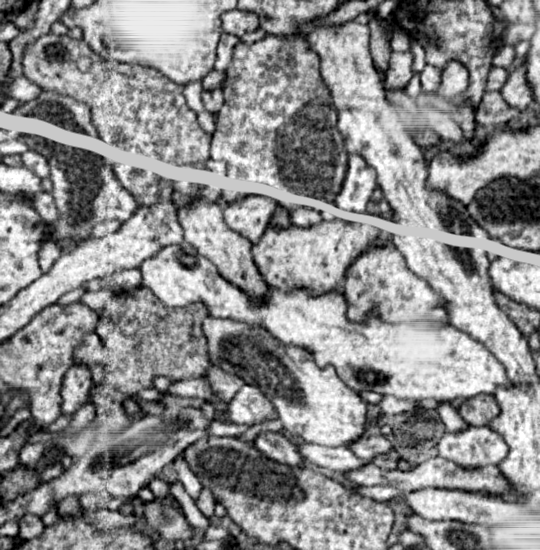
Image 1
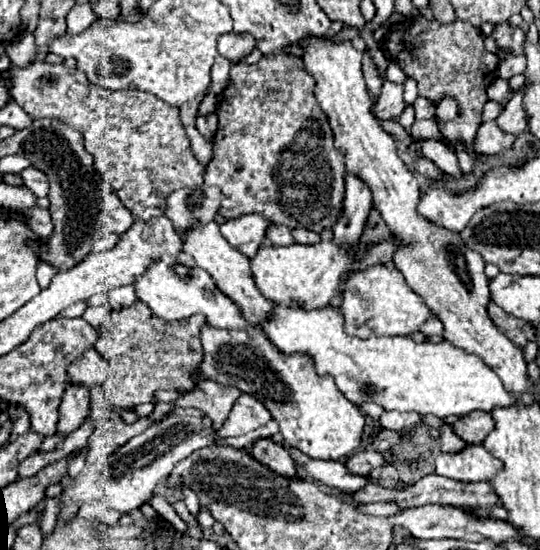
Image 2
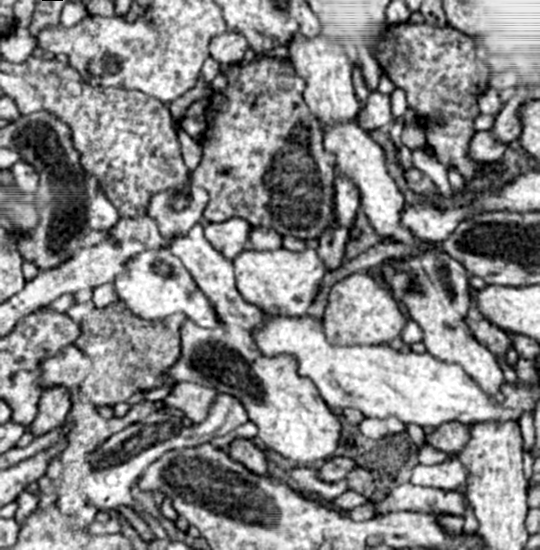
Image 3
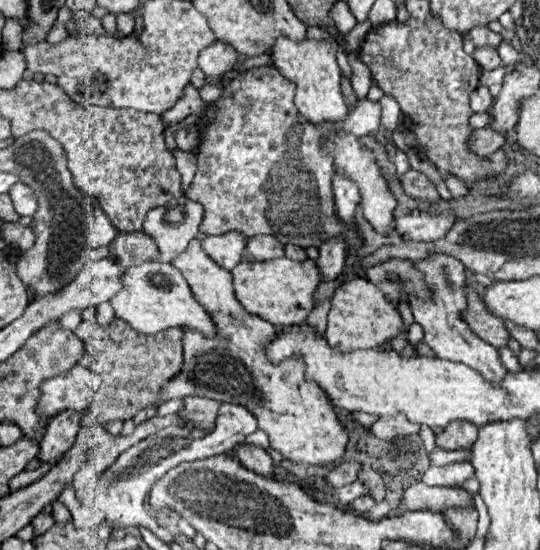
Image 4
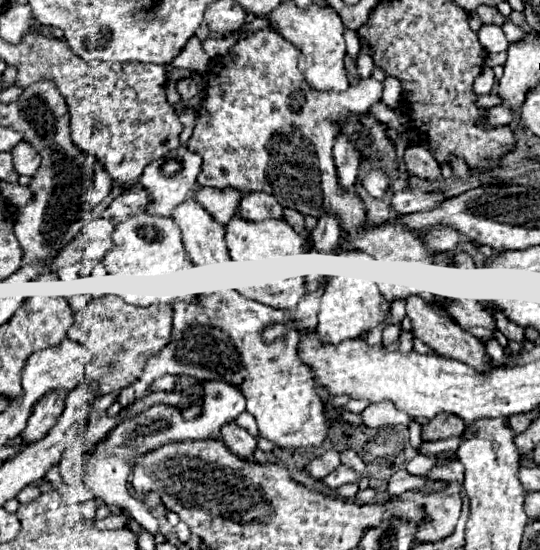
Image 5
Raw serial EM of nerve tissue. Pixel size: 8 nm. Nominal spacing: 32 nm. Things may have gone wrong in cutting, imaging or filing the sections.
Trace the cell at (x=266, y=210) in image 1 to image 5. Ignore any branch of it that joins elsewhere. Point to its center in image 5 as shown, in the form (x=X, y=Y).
(x=223, y=204)

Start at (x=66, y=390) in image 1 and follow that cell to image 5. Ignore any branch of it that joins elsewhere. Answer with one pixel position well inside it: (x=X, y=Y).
(x=47, y=413)

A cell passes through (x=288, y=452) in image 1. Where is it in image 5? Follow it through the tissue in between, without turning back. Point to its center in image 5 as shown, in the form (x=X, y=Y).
(x=243, y=444)

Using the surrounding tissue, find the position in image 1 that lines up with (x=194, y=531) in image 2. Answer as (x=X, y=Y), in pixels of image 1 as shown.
(x=194, y=519)

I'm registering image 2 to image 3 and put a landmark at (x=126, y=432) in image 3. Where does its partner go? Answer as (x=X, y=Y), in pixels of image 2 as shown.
(x=148, y=434)

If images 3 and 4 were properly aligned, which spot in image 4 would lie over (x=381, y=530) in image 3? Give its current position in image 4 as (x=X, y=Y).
(x=396, y=532)

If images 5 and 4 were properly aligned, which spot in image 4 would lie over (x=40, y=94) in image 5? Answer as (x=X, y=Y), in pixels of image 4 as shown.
(x=37, y=140)

